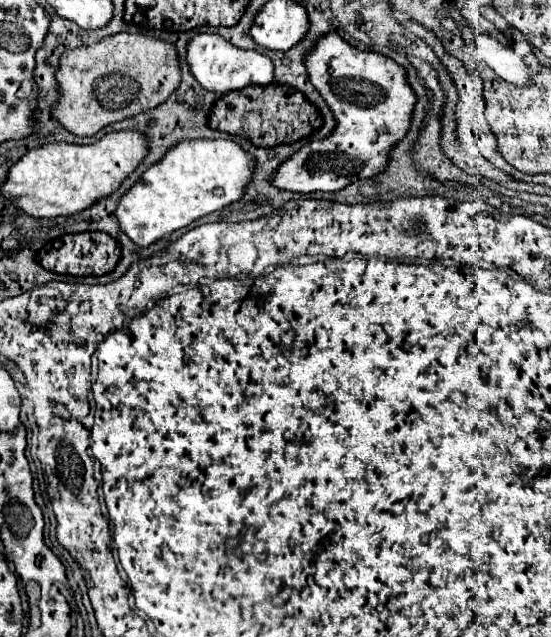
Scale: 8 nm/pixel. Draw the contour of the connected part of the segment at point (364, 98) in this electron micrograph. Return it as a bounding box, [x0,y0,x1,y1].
[270,33,416,193]

